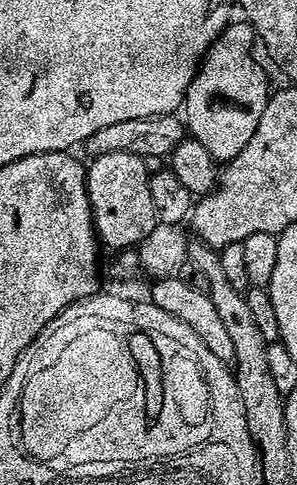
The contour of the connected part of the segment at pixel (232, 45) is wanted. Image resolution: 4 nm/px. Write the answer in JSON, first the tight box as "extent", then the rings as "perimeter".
{"extent":[183,21,271,165],"perimeter":[[[247,21],[240,22],[230,22],[210,45],[183,104],[183,122],[188,134],[221,165],[235,158],[239,149],[251,141],[251,133],[255,133],[255,125],[259,125],[259,117],[263,117],[271,94],[269,79],[260,61],[252,55],[253,43],[255,47],[253,26]]]}

